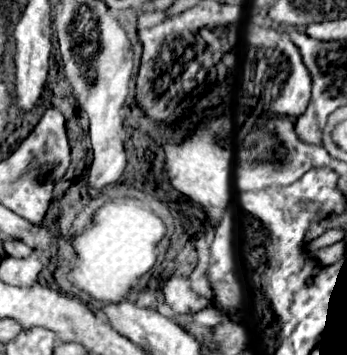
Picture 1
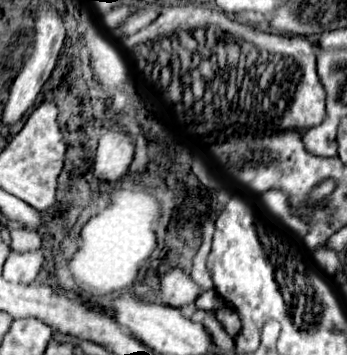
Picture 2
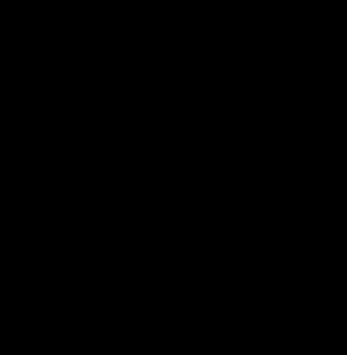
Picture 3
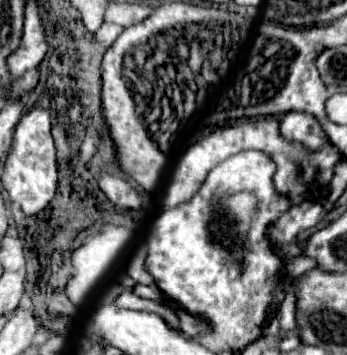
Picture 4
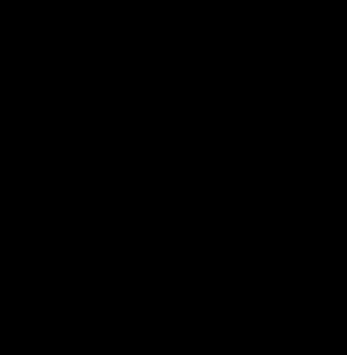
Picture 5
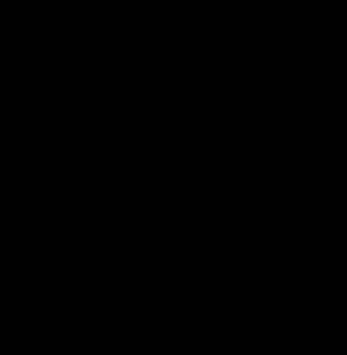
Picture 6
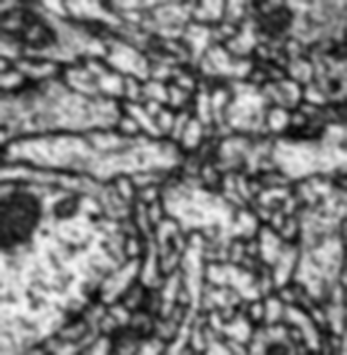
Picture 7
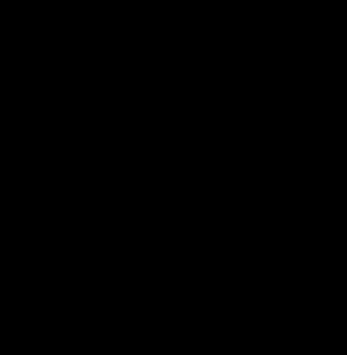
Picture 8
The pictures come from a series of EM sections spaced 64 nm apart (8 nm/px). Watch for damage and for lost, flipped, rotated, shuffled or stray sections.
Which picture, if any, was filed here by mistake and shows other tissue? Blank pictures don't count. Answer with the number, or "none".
7

